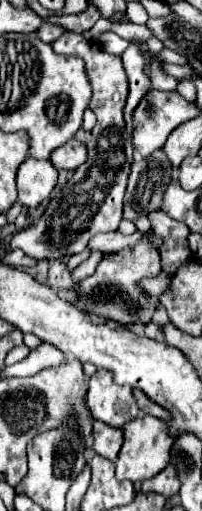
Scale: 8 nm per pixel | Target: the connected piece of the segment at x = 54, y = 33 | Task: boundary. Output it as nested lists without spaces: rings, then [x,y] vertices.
[[[43,24],[39,30],[37,30],[37,36],[43,40],[43,42],[47,42],[47,44],[51,44],[53,40],[57,40],[59,36],[63,36],[63,32],[67,32],[65,28],[59,28],[59,24]]]

